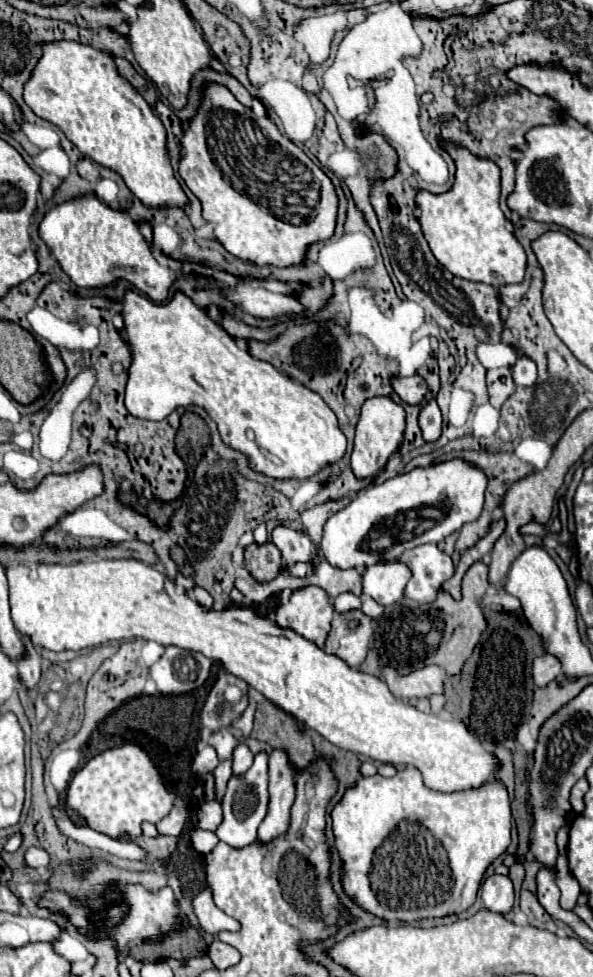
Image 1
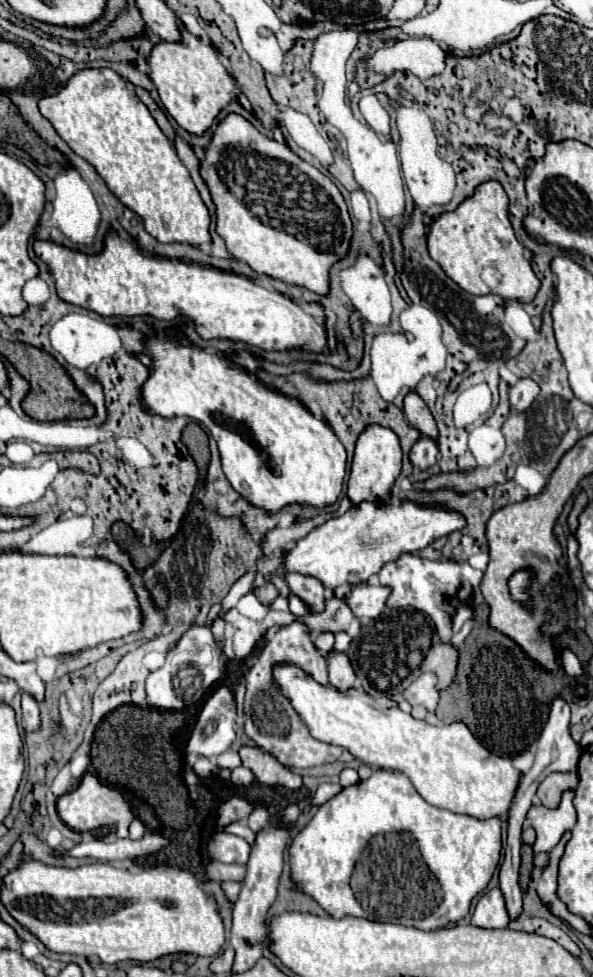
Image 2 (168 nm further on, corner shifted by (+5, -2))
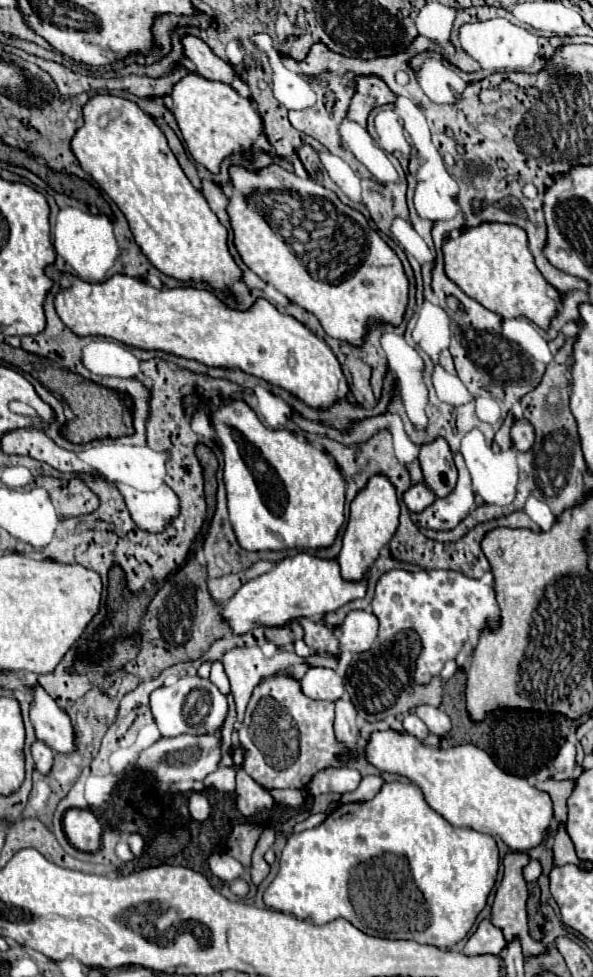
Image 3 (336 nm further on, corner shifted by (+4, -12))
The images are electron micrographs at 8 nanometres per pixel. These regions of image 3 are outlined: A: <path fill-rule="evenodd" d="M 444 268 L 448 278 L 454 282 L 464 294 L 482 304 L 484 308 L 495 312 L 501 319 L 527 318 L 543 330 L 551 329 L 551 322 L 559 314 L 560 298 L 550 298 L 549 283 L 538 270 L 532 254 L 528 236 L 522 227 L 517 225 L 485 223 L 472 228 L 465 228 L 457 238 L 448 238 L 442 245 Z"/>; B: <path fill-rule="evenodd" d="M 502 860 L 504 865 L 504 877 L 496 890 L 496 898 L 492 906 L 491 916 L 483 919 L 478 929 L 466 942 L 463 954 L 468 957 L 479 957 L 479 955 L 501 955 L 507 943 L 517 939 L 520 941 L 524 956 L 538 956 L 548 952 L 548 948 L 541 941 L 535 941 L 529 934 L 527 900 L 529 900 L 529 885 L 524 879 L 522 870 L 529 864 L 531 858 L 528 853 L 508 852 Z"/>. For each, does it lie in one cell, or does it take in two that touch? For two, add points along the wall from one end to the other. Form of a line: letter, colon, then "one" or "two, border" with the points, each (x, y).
A: one
B: two, border (490, 917), (490, 921), (507, 942)

